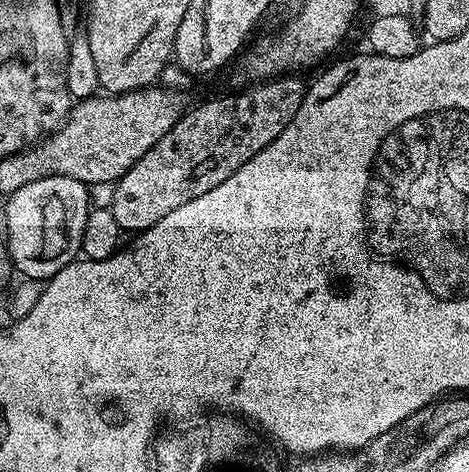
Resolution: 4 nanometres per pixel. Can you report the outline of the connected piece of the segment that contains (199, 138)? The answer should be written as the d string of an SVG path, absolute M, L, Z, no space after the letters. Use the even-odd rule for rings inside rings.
M290 73L284 77L274 77L256 85L249 85L246 91L241 91L238 95L221 95L218 99L209 99L206 103L201 103L198 107L190 106L182 115L181 119L123 177L117 180L112 188L113 200L107 203L110 213L119 221L122 232L140 233L155 225L155 221L163 221L167 213L172 213L174 209L179 209L187 205L187 201L195 201L195 197L203 197L203 193L208 193L210 189L215 189L215 185L223 185L231 173L235 173L255 153L267 149L283 129L299 113L299 105L305 96L306 80L301 80L296 74Z

